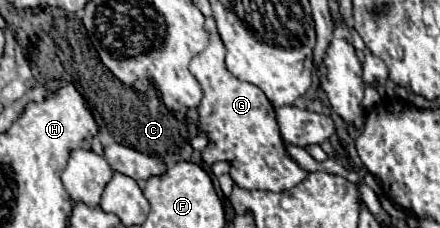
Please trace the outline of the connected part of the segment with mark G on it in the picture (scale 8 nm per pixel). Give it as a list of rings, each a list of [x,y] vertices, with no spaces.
[[[205,18],[205,30],[209,32],[209,46],[197,54],[189,70],[203,86],[203,98],[199,102],[199,122],[207,132],[211,144],[203,150],[203,160],[215,164],[219,160],[231,162],[231,178],[241,188],[249,190],[289,190],[299,184],[307,172],[293,162],[285,152],[285,142],[279,134],[275,120],[275,108],[267,100],[261,88],[237,80],[225,68],[225,46],[219,38],[213,18]]]

